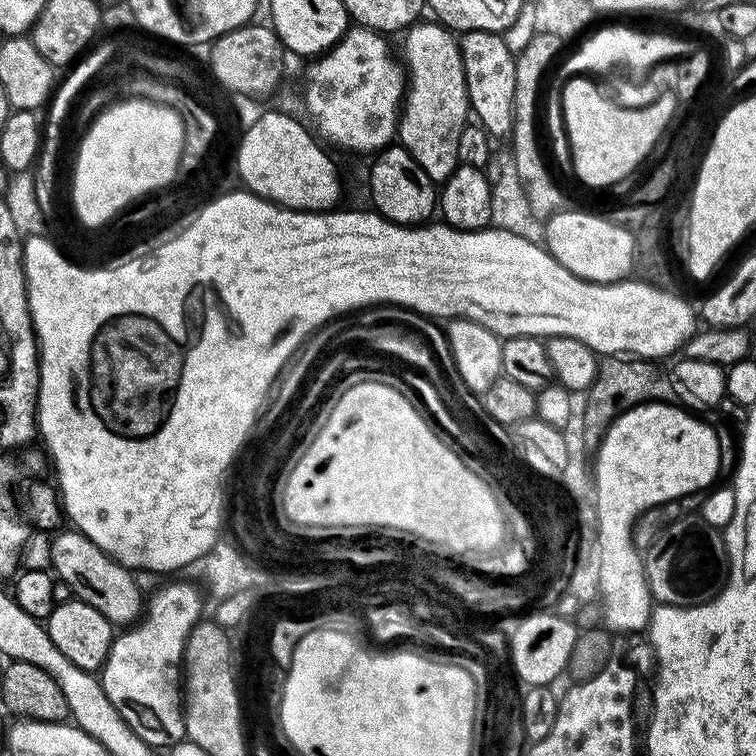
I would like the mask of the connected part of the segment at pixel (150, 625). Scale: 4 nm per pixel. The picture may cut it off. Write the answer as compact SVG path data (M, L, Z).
M184 580L161 583L147 597L142 619L113 639L99 673L106 698L110 698L130 730L157 750L185 739L182 661L192 625L199 624L201 619L200 592L194 585Z

